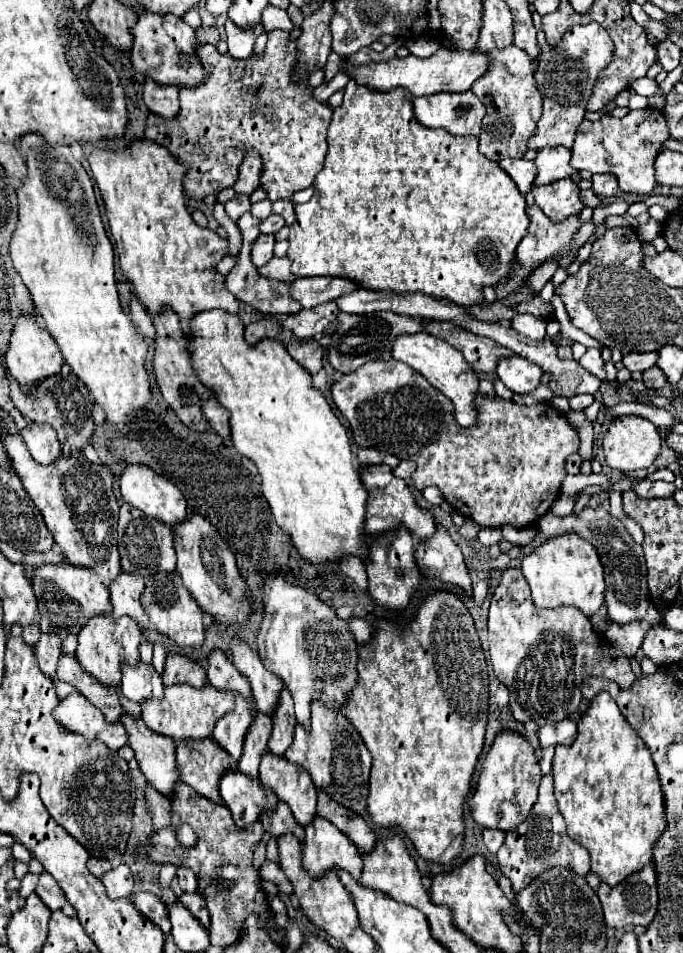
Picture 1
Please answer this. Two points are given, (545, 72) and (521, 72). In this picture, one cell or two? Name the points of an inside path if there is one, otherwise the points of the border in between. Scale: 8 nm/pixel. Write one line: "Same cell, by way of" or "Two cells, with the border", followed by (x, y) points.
Two cells, with the border (529, 148), (530, 137), (535, 133), (535, 128), (538, 126), (538, 121), (541, 119), (543, 111), (542, 98), (533, 76), (533, 60)

